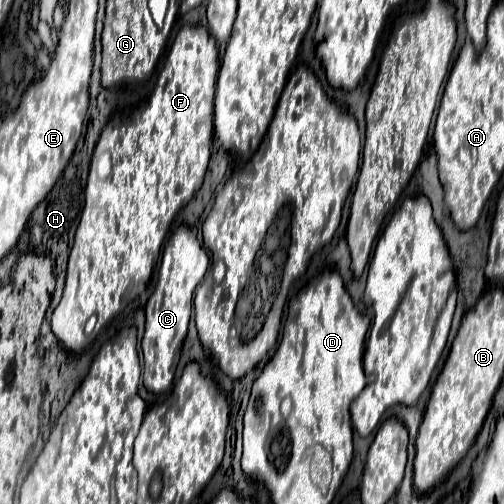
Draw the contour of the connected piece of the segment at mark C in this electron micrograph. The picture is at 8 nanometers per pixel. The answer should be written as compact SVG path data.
M186 225L178 227L178 231L168 239L160 265L160 279L146 303L146 331L142 339L144 353L144 387L152 393L162 393L170 389L174 381L176 363L180 357L182 343L186 339L190 315L192 315L192 299L198 283L206 275L210 265L208 253L198 243L192 229Z

